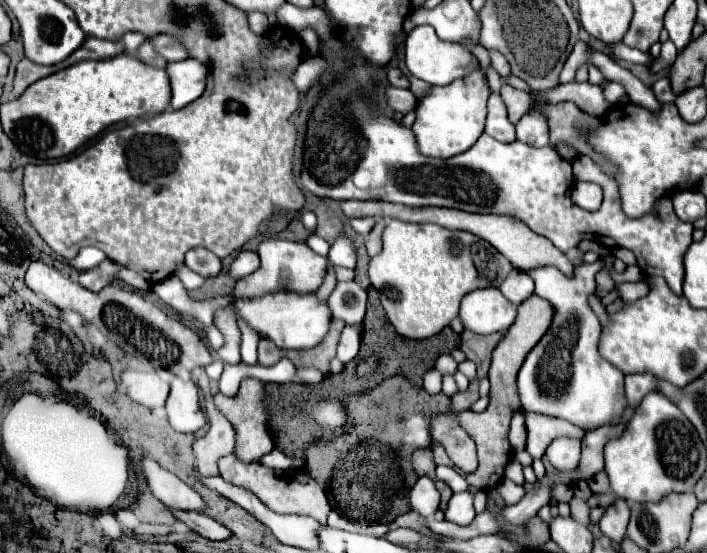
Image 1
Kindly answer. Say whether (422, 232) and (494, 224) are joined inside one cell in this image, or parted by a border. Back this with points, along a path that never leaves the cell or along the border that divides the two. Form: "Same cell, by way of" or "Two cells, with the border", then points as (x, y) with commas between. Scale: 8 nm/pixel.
Two cells, with the border (388, 219), (401, 219), (410, 223), (435, 223), (446, 229), (469, 231), (480, 237), (480, 239), (488, 241), (490, 245), (493, 245), (510, 261)

